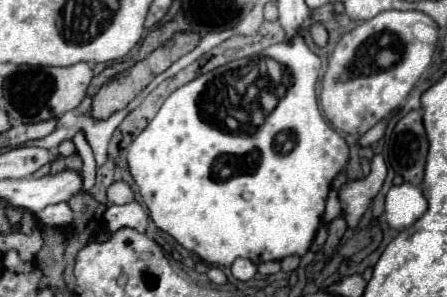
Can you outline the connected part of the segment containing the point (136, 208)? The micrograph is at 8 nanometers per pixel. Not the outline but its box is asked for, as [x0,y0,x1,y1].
[105,202,149,232]

